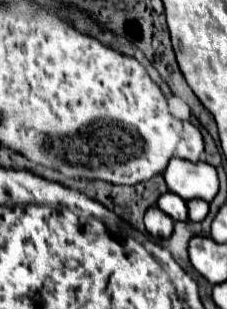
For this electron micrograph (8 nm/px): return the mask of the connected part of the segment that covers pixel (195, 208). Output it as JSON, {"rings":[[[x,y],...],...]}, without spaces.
{"rings":[[[190,199],[188,213],[190,213],[190,221],[202,221],[208,215],[208,203],[204,199]]]}

